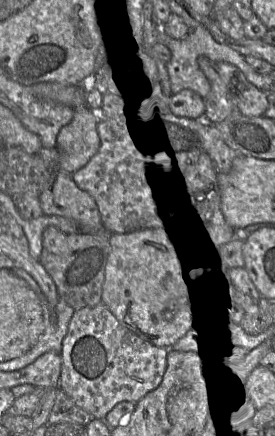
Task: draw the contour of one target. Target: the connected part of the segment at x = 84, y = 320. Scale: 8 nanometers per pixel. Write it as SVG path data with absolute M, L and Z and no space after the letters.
M103 303L75 309L62 341L58 388L93 418L105 419L118 403L137 403L161 384L169 350L153 345L123 326Z

